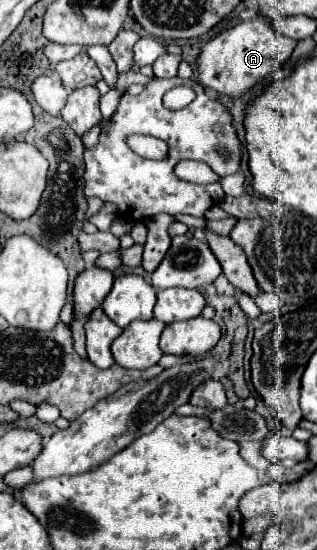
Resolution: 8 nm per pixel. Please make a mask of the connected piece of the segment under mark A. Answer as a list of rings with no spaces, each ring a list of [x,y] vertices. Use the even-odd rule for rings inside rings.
[[[251,20],[251,22],[241,22],[209,42],[205,42],[199,50],[197,56],[197,70],[199,70],[199,82],[203,86],[227,94],[227,96],[239,96],[243,90],[253,88],[255,84],[269,82],[275,72],[277,72],[277,62],[275,60],[289,60],[293,54],[293,48],[297,46],[295,40],[279,36],[271,22],[267,20]]]

